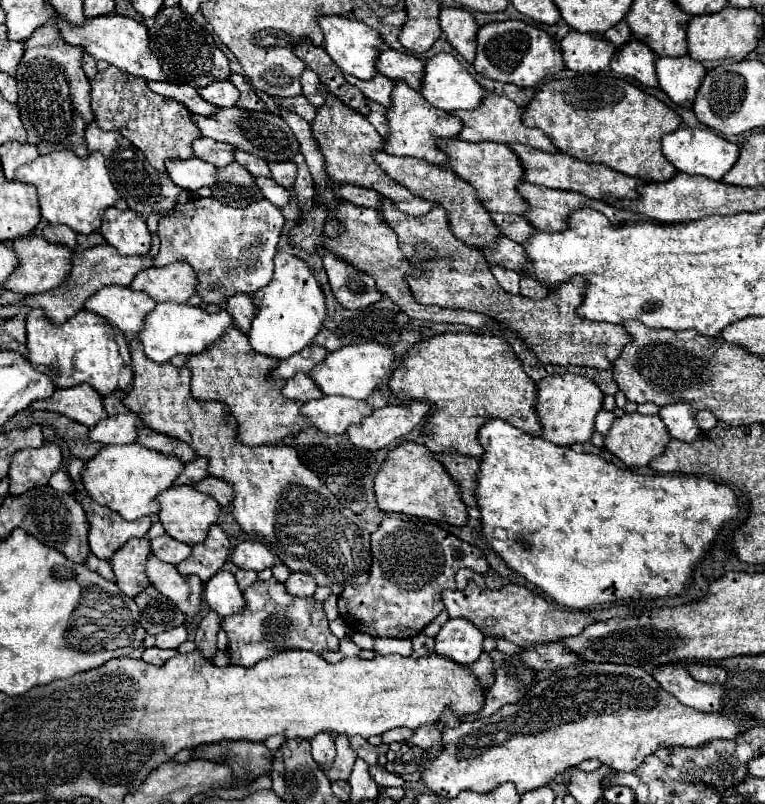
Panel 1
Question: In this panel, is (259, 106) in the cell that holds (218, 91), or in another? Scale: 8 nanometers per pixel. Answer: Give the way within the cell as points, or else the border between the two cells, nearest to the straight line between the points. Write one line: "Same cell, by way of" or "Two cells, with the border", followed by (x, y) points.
Two cells, with the border (229, 80), (232, 82), (232, 85), (235, 85), (235, 88), (240, 92), (240, 98), (237, 102), (237, 107)

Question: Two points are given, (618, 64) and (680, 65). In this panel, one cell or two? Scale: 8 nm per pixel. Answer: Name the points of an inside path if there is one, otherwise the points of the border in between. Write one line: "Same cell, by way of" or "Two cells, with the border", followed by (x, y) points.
Two cells, with the border (658, 57), (656, 61), (658, 87)

